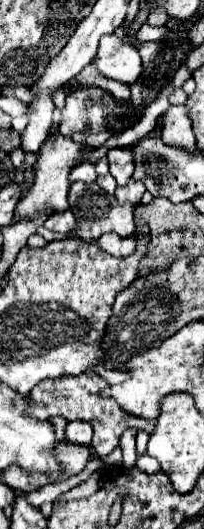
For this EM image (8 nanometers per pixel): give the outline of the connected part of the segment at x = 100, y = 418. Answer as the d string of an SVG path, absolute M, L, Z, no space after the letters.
M88 371L78 377L66 375L62 379L46 379L46 383L38 383L38 387L34 387L34 391L30 391L26 413L36 419L50 419L54 415L60 415L68 421L76 421L76 419L88 421L94 429L94 437L92 437L94 451L100 457L108 457L118 447L118 441L120 441L120 435L124 433L124 429L136 427L136 429L150 433L150 431L154 431L154 421L152 419L134 419L134 415L126 415L126 411L122 411L122 407L118 407L118 403L114 403L114 399L100 397L100 393L106 387L108 387L106 379L100 377L96 371Z

